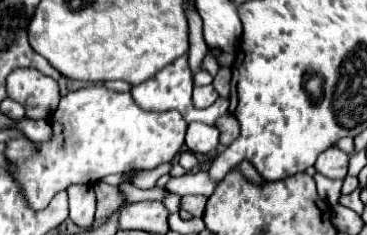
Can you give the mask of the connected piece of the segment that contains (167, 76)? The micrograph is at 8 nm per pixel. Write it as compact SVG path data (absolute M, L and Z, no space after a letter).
M187 53L177 57L169 67L163 67L153 79L147 79L145 83L133 87L131 95L133 99L137 101L137 105L141 109L149 109L149 111L167 111L167 109L177 109L187 123L191 121L201 121L201 123L209 123L213 125L217 117L221 117L223 113L227 113L227 107L229 107L229 101L227 99L217 99L215 105L207 107L207 109L195 109L193 103L191 103L191 89L193 89L193 83L191 83L191 69L189 69L189 63L187 63Z

